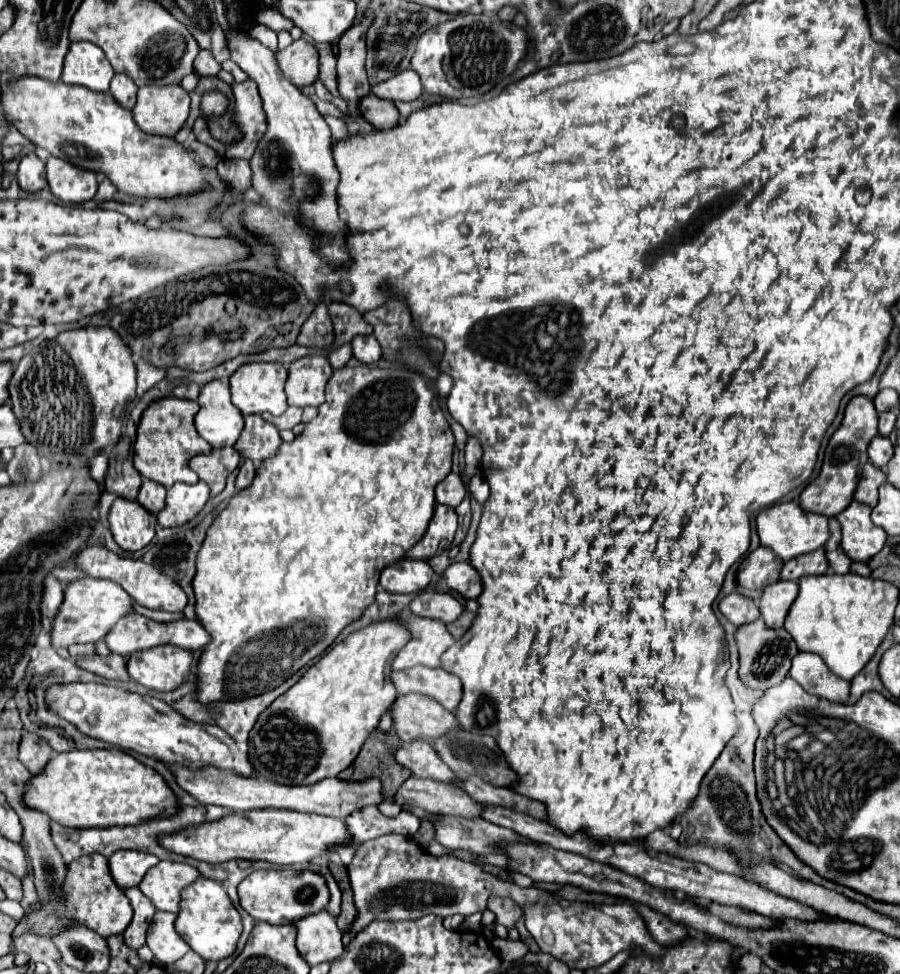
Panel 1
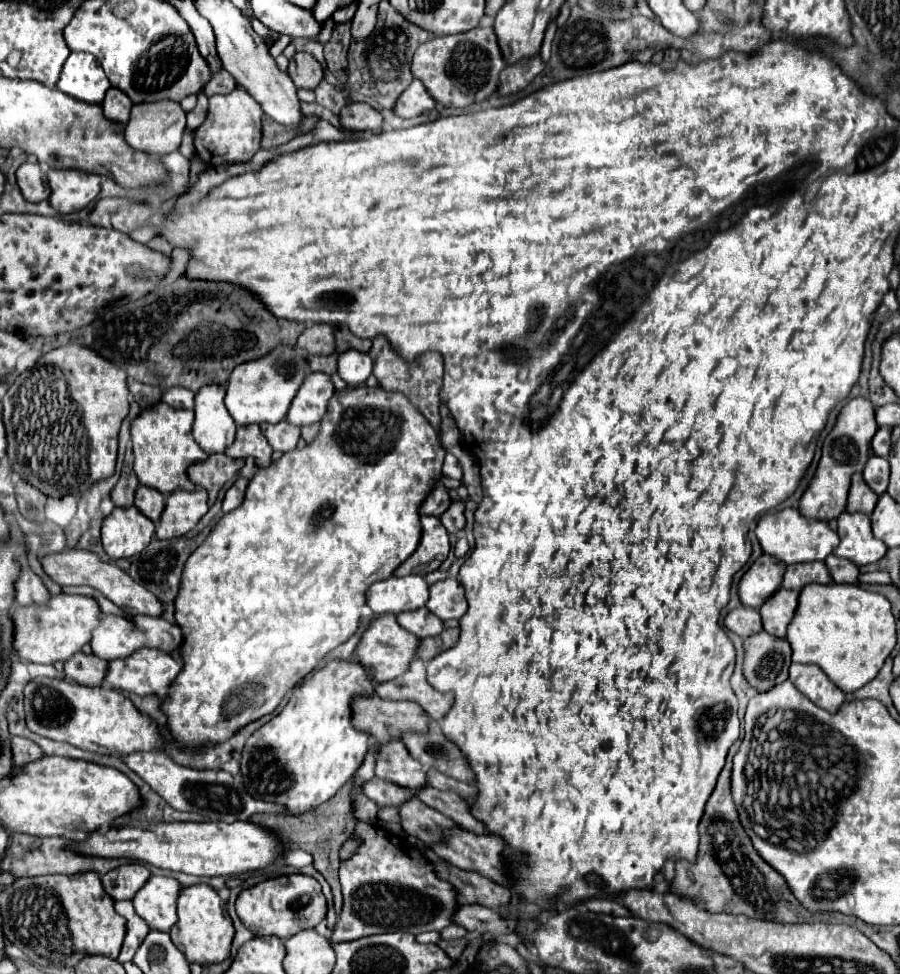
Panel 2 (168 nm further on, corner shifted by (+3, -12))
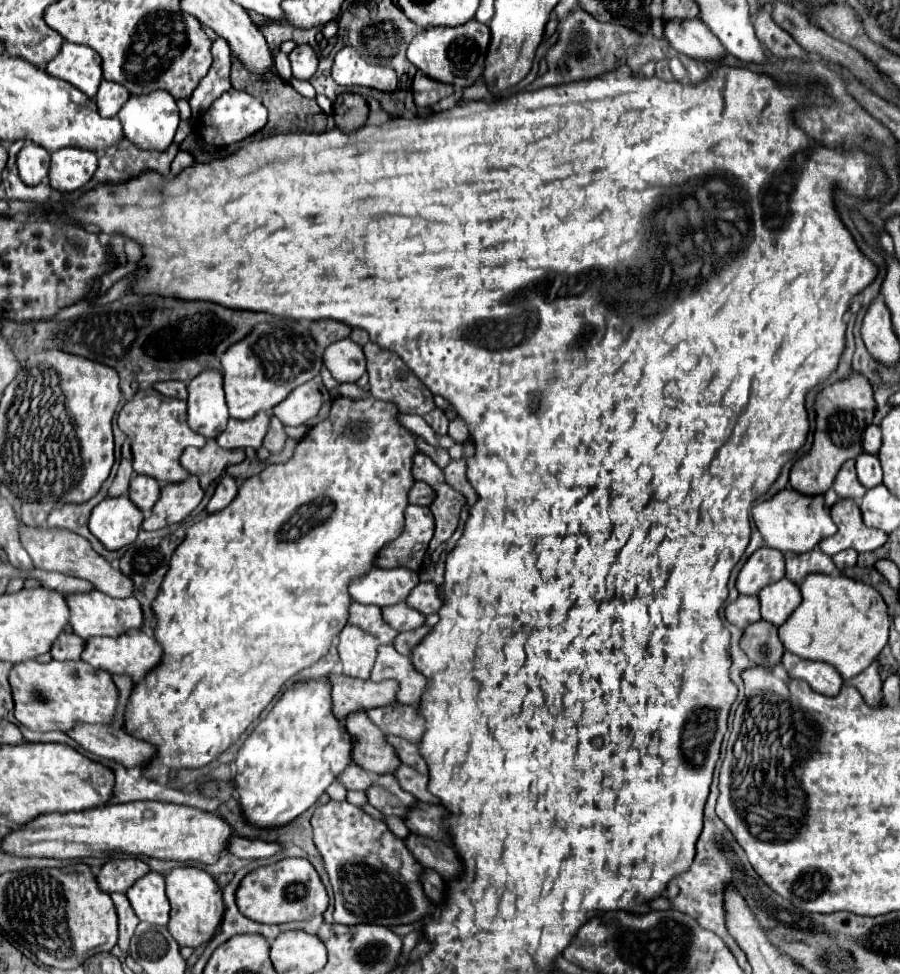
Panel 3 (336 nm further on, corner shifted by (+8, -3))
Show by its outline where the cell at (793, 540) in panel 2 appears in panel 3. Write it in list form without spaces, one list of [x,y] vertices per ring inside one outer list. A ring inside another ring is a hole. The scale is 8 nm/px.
[[[790,487],[778,491],[776,495],[772,495],[766,501],[758,503],[752,509],[752,517],[754,517],[754,523],[760,529],[762,537],[766,539],[766,545],[780,549],[782,553],[786,553],[786,551],[806,553],[806,551],[814,549],[824,537],[830,537],[836,533],[836,525],[824,505],[824,495],[808,497]]]

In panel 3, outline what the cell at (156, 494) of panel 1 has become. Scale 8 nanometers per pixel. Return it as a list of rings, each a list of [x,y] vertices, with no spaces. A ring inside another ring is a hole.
[[[136,475],[134,481],[130,483],[128,497],[148,517],[152,513],[154,503],[160,497],[160,483],[148,475]]]

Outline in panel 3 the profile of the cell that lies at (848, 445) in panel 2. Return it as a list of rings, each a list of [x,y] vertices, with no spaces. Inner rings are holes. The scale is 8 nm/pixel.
[[[852,371],[848,377],[824,387],[816,395],[814,411],[816,411],[816,429],[812,447],[790,469],[790,485],[804,495],[818,495],[818,493],[824,495],[832,487],[834,477],[838,475],[842,463],[862,453],[862,433],[866,431],[866,425],[872,423],[876,411],[872,385],[862,373]]]

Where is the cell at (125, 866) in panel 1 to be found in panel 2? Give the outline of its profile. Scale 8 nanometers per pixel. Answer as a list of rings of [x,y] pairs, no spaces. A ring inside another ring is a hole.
[[[121,864],[119,868],[113,868],[105,876],[101,876],[105,892],[113,900],[131,900],[135,892],[149,880],[151,872],[143,864]]]

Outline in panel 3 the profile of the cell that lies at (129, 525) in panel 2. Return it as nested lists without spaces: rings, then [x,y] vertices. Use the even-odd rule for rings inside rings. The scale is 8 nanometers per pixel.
[[[126,495],[118,499],[106,497],[92,511],[90,531],[102,541],[102,545],[106,545],[106,549],[118,551],[134,543],[142,521],[142,511]]]

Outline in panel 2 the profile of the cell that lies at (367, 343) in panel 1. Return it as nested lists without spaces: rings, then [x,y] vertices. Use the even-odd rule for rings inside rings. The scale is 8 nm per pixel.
[[[347,350],[339,354],[339,376],[349,384],[349,386],[361,386],[369,374],[371,374],[371,358],[369,354],[363,354],[359,350]]]

